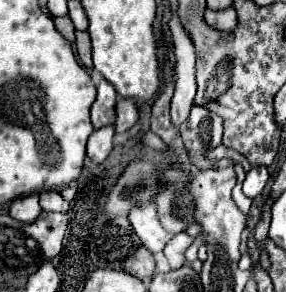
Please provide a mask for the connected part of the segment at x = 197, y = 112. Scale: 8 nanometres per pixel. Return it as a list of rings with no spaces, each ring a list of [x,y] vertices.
[[[194,104],[190,112],[190,120],[180,126],[180,134],[186,150],[194,150],[196,154],[206,154],[216,148],[222,140],[222,118],[216,112],[206,110],[204,106]]]

